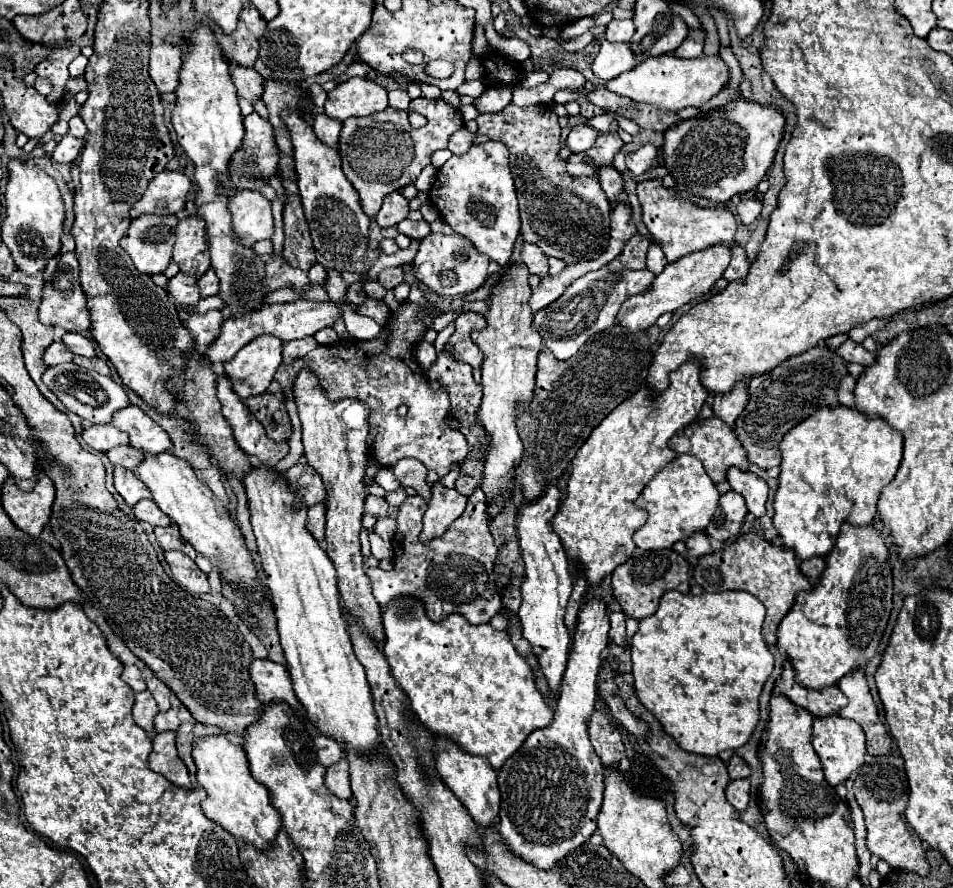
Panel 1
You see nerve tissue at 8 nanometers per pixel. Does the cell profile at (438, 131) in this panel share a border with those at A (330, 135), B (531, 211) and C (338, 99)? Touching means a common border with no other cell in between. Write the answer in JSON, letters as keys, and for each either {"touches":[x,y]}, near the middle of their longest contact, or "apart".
{"A":{"touches":[338,136]},"B":{"touches":[452,134]},"C":{"touches":[365,115]}}

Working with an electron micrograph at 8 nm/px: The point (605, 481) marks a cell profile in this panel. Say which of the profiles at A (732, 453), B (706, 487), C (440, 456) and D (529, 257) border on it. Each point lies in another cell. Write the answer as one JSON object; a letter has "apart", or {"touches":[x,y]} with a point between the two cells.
{"A":{"touches":[676,434]},"B":{"touches":[643,509]},"C":"apart","D":"apart"}

